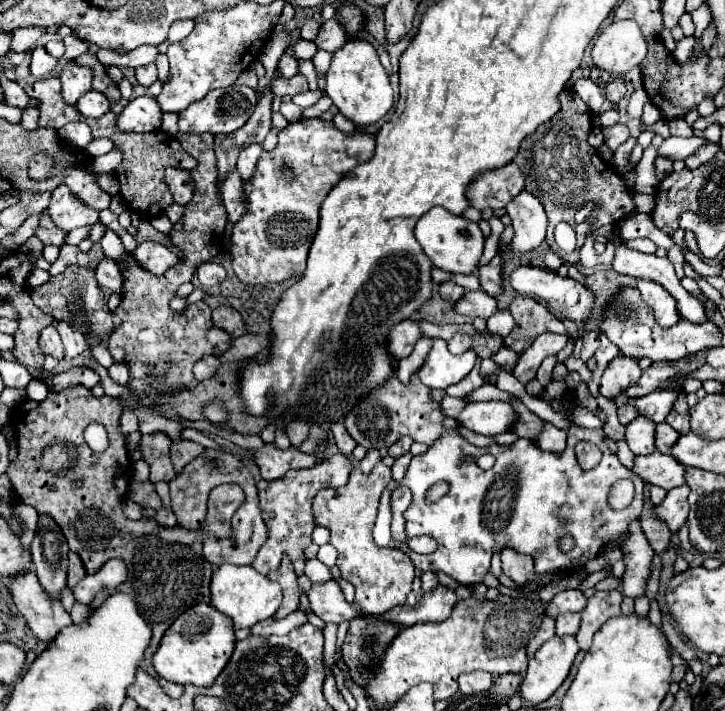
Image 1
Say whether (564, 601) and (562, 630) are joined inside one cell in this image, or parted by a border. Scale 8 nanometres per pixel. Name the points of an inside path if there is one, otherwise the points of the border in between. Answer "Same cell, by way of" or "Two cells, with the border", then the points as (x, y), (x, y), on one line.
Two cells, with the border (556, 619), (557, 616), (560, 616), (561, 614), (566, 614), (567, 612), (581, 613)

